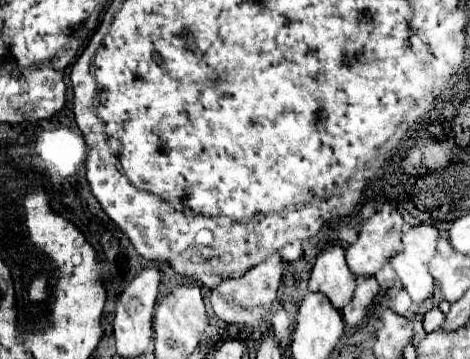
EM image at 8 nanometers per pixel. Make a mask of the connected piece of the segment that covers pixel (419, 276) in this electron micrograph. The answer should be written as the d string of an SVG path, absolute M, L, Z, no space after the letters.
M431 225L411 227L403 235L403 253L391 259L391 267L399 275L403 287L411 295L413 303L421 305L433 297L435 285L429 273L429 261L437 251L439 231Z

